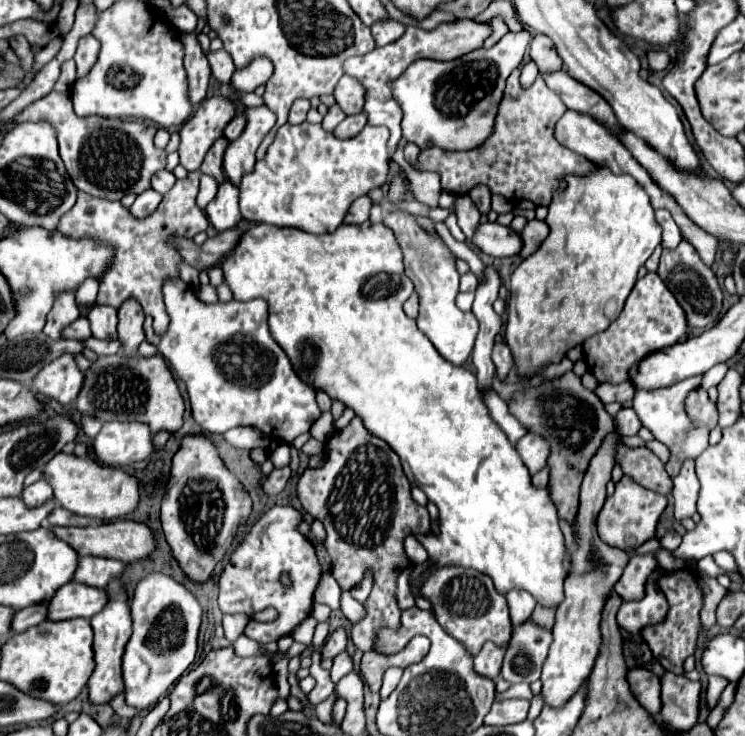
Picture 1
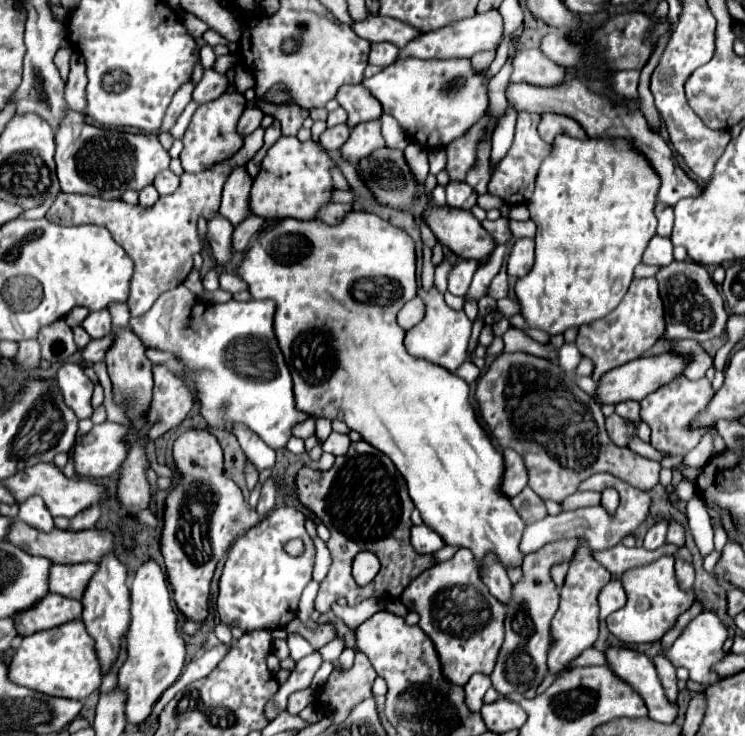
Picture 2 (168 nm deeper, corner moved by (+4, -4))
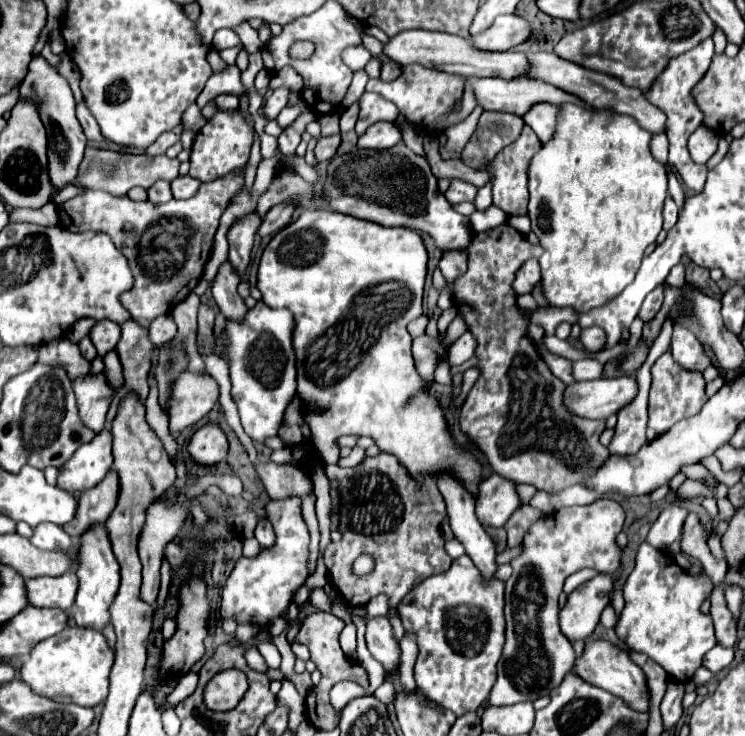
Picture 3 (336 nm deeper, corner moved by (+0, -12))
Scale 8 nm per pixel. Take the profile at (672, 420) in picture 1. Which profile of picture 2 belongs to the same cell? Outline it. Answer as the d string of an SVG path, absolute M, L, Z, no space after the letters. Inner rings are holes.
M671 340L671 352L689 358L689 366L685 368L685 376L691 380L703 378L707 368L713 366L713 358L709 352L695 340Z

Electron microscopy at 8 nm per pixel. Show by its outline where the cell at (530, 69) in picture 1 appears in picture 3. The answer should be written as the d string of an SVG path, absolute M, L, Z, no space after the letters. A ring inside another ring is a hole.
M487 182L483 188L479 188L477 198L475 198L477 210L485 210L491 206L491 182Z

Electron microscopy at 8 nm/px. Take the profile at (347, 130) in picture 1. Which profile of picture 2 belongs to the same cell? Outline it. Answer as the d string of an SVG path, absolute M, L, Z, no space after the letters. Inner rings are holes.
M339 124L339 126L327 128L321 134L321 146L325 150L337 150L337 148L341 148L345 144L347 138L349 138L349 128L345 124Z

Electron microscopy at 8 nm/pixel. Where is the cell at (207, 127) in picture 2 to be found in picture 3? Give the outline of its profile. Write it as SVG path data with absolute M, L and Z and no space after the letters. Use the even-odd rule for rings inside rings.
M237 110L217 112L213 118L205 122L205 126L197 132L197 138L191 148L191 170L189 176L211 182L215 178L225 176L229 170L245 166L249 162L249 150L253 144L253 132L247 120Z

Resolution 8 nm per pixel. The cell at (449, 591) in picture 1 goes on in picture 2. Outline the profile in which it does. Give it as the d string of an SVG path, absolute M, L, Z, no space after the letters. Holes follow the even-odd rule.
M459 548L455 552L455 556L451 560L445 562L437 562L435 566L431 566L427 572L421 572L415 580L411 580L411 584L403 590L403 594L399 596L399 600L413 612L419 614L419 628L429 636L429 640L435 644L439 662L443 664L443 676L447 680L451 680L451 684L459 684L465 686L467 680L473 674L491 674L499 648L503 644L503 618L505 618L505 606L499 604L499 600L495 600L485 584L479 580L477 574L477 562L471 550L467 548Z

